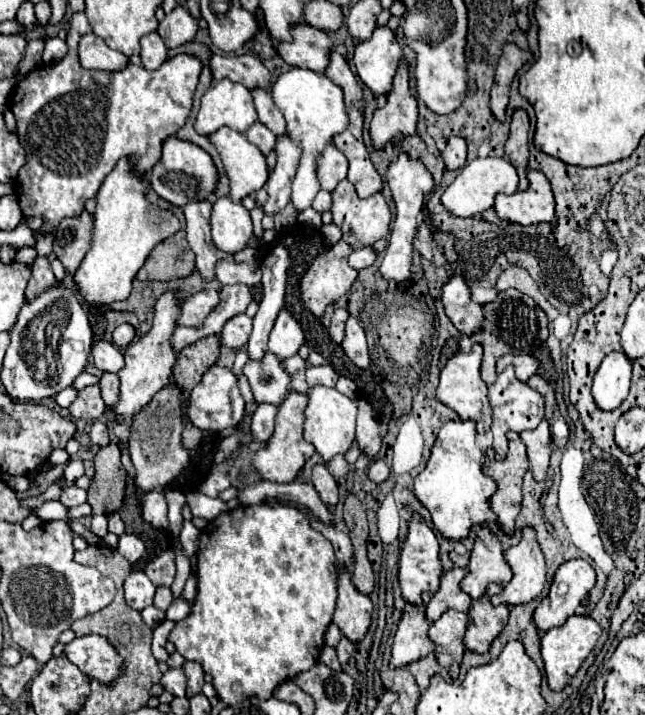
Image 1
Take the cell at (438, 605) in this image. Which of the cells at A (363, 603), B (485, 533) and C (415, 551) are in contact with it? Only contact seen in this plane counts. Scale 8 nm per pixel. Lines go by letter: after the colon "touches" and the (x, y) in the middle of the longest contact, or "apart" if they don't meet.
A: apart
B: touches (462, 589)
C: touches (439, 583)

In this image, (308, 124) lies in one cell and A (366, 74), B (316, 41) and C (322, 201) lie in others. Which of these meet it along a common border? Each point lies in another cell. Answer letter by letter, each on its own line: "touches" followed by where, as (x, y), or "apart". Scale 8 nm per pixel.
A: apart
B: touches (307, 68)
C: touches (313, 198)

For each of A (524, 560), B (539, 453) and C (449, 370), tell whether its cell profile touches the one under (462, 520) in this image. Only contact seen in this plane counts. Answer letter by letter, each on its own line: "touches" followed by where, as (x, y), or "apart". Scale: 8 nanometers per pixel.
A: apart
B: apart
C: touches (473, 421)

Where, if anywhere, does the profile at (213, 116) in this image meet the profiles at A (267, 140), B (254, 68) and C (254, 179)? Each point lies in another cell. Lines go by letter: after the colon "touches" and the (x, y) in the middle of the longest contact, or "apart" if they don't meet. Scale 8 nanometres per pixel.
A: touches (250, 125)
B: touches (233, 81)
C: touches (229, 127)

